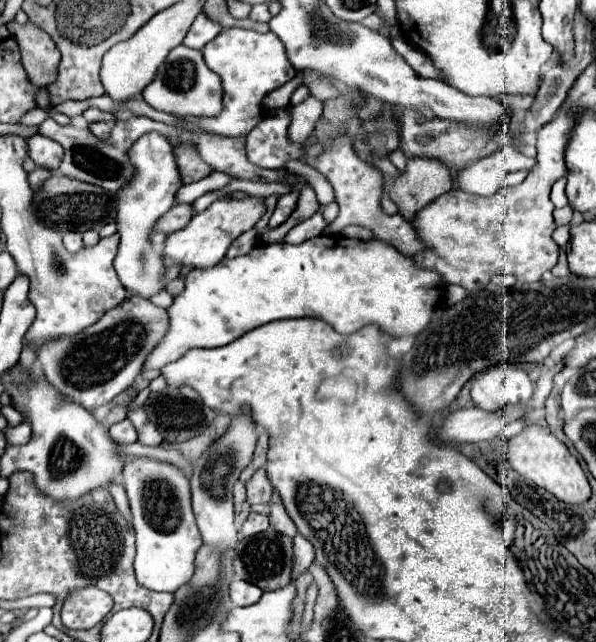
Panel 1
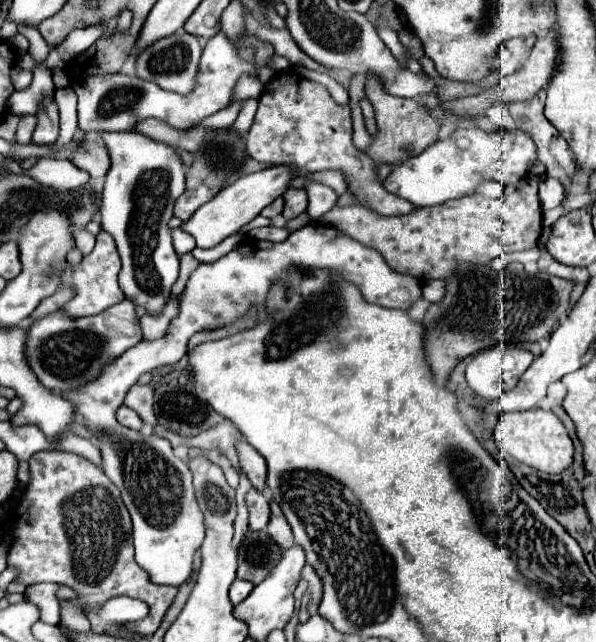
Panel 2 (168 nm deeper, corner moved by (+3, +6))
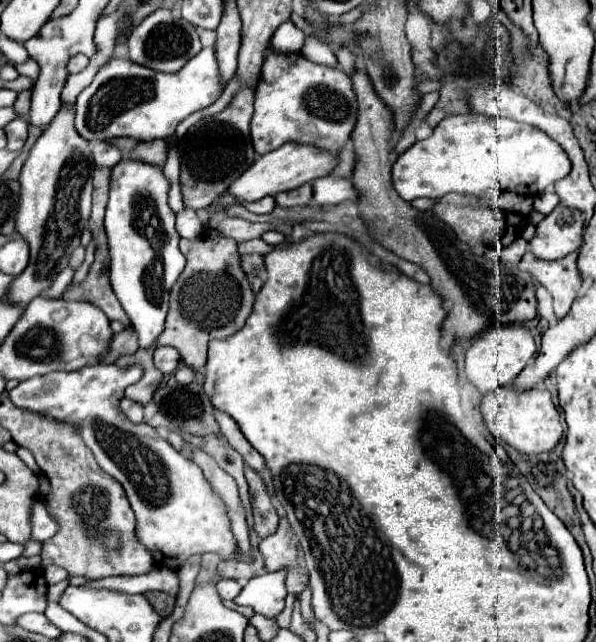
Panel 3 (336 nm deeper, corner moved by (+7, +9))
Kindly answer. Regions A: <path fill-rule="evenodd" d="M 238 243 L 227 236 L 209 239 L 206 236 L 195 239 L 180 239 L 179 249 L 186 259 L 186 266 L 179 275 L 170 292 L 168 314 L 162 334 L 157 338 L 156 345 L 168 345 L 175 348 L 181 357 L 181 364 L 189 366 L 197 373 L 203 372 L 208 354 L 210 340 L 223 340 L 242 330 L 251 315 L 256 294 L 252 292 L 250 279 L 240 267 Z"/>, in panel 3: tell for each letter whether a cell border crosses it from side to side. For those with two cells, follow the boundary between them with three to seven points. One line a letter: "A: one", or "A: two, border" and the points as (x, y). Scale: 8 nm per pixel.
A: one

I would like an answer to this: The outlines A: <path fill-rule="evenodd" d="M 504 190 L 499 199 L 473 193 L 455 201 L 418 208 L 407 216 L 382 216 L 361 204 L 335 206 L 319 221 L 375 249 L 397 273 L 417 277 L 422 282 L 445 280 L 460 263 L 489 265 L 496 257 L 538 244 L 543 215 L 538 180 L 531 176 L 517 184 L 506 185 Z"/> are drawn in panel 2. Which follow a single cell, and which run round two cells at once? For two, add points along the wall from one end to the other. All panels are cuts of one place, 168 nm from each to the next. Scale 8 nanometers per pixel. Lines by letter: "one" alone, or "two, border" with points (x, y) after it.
A: one

